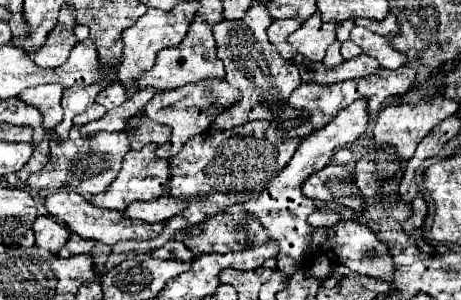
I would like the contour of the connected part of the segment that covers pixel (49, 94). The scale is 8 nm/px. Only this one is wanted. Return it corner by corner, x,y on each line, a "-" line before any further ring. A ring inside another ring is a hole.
44,84
44,86
38,86
38,88
24,90
20,94
20,98
26,104
36,106
42,112
46,130
52,130
62,122
62,106
60,106
62,92
64,92
64,88
58,86
58,84

